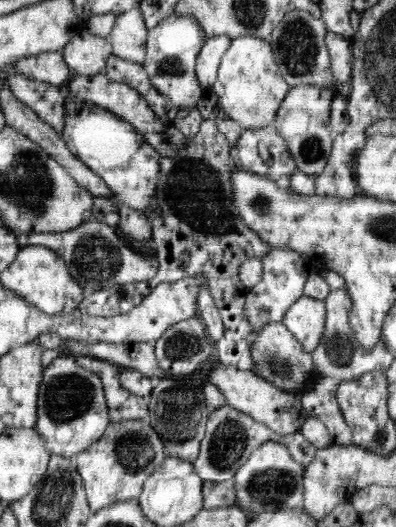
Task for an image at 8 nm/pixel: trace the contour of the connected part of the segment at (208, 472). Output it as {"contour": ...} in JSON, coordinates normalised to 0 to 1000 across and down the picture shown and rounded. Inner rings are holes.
{"contour":[[[568,767],[530,780],[520,801],[520,824],[508,835],[505,858],[487,886],[515,915],[568,915],[591,909],[598,892],[624,879],[644,854],[682,837],[705,841],[710,833],[712,825],[699,825],[677,808]]]}

